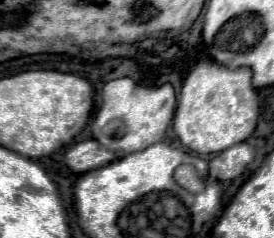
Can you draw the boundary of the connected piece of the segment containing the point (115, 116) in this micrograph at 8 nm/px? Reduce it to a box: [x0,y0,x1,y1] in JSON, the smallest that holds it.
[91,79,175,153]

